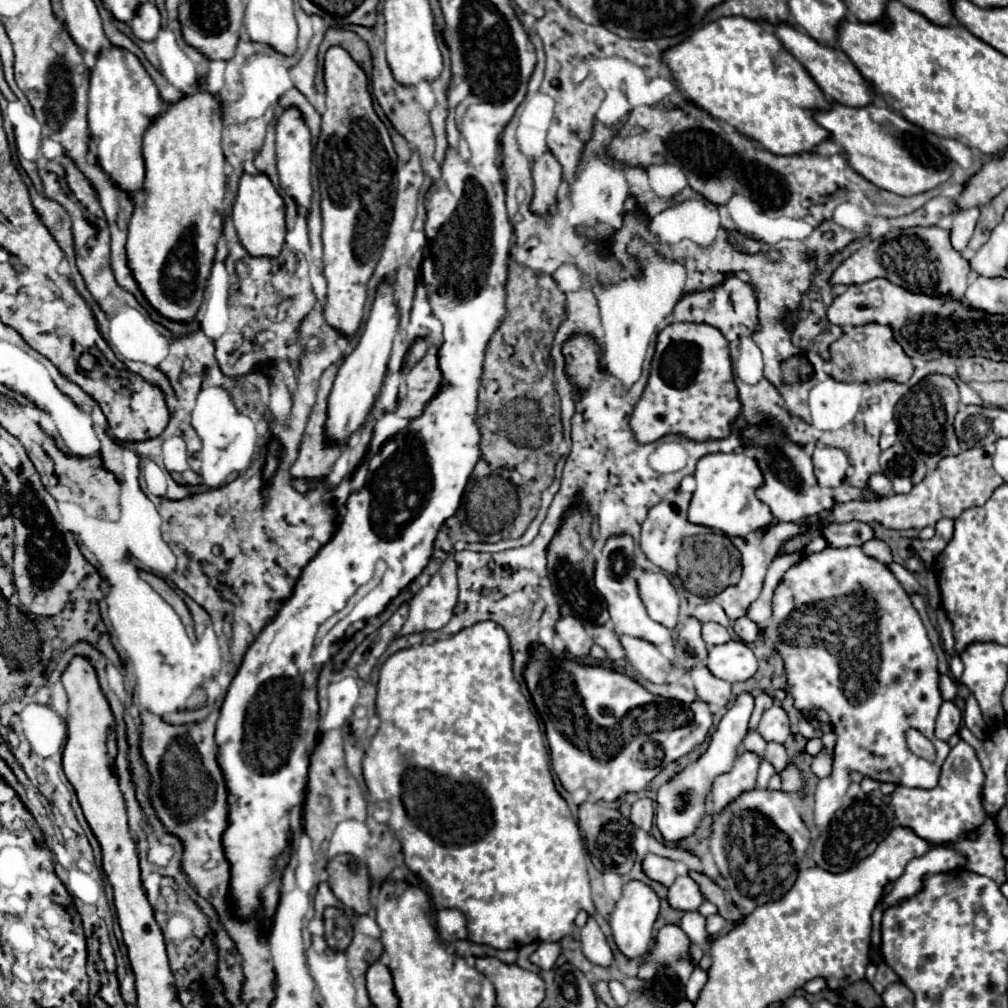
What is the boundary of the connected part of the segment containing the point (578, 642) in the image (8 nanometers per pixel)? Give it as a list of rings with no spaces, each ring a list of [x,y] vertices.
[[[562,617],[556,625],[556,633],[564,641],[566,651],[570,653],[572,659],[588,657],[592,641],[590,641],[588,633],[584,631],[584,627],[578,625],[578,621],[574,621],[574,617]]]

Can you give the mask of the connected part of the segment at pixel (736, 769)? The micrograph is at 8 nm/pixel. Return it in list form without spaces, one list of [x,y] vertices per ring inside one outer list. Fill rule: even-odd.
[[[744,751],[736,757],[734,767],[728,773],[722,773],[714,779],[710,793],[714,801],[714,813],[718,813],[718,809],[724,809],[734,797],[738,797],[738,793],[756,787],[756,775],[760,763],[762,763],[760,755]]]

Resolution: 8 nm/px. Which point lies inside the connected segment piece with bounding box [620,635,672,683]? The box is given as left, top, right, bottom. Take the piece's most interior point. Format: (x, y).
(645, 658)

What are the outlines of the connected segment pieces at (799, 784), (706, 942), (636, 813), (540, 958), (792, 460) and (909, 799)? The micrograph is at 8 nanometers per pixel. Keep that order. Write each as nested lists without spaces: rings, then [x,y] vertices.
[[[792,763],[780,773],[780,777],[782,777],[782,791],[802,791],[804,789],[800,771]]]
[[[684,911],[682,919],[680,919],[680,927],[684,929],[684,933],[702,947],[704,951],[704,959],[700,961],[702,969],[708,969],[710,959],[708,959],[708,947],[710,947],[710,935],[706,933],[706,917],[700,915],[698,911]]]
[[[648,797],[638,799],[638,801],[632,805],[630,821],[632,821],[634,825],[650,831],[650,825],[652,825],[652,821],[654,821],[654,801],[648,799]]]
[[[542,943],[532,955],[530,955],[530,961],[534,965],[538,965],[540,969],[552,969],[554,961],[558,959],[560,955],[560,943]]]
[[[744,429],[744,437],[748,437],[748,443],[744,447],[744,453],[754,457],[764,473],[764,487],[758,489],[758,499],[764,501],[770,509],[774,519],[778,521],[800,521],[804,517],[818,515],[830,507],[834,507],[832,489],[824,489],[818,485],[814,477],[814,467],[810,455],[804,451],[804,447],[794,445],[792,441],[786,441],[778,429]]]
[[[960,739],[956,747],[952,747],[948,759],[942,767],[940,783],[934,789],[910,789],[898,785],[892,793],[892,807],[900,825],[914,829],[922,839],[942,845],[956,841],[962,833],[972,835],[974,829],[984,821],[984,809],[980,801],[984,785],[984,773],[974,749]]]

